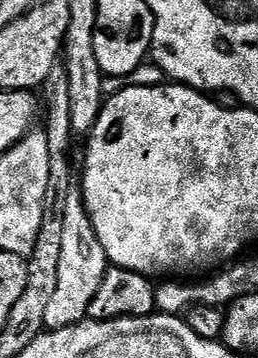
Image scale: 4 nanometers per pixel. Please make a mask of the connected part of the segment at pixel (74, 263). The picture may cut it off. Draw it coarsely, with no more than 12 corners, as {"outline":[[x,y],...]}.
{"outline":[[81,194],[68,197],[47,328],[83,322],[108,260]]}

